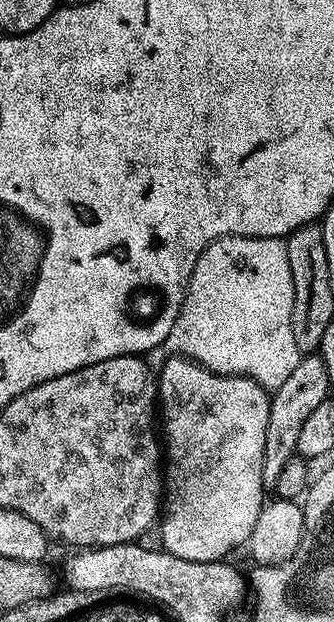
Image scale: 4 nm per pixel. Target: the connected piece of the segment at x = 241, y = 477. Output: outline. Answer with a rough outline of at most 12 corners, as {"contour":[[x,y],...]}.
{"contour":[[162,365],[162,548],[220,561],[264,498],[270,397]]}

